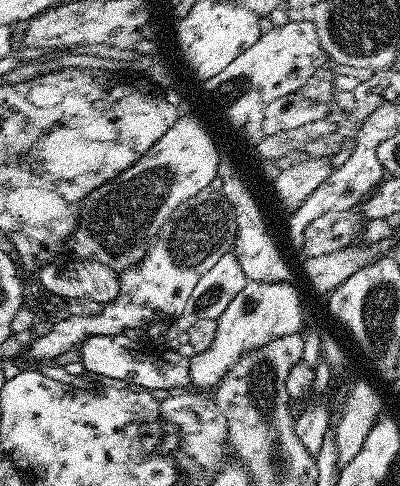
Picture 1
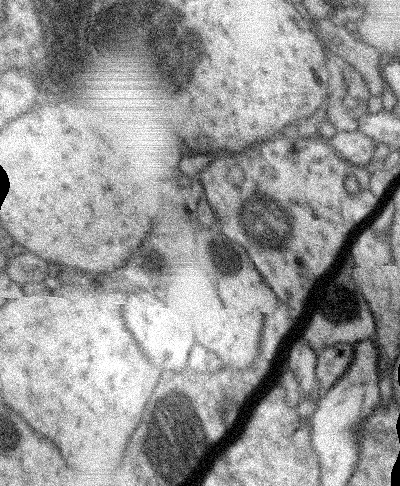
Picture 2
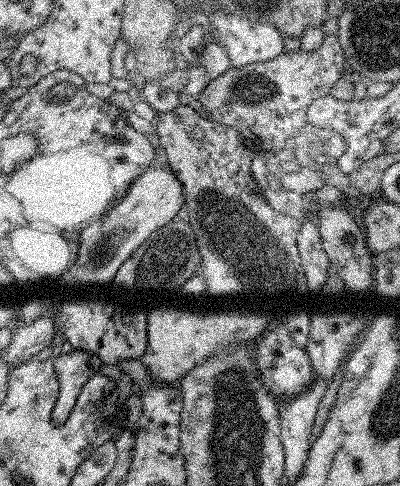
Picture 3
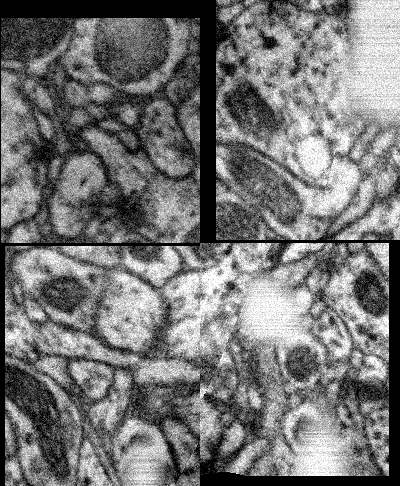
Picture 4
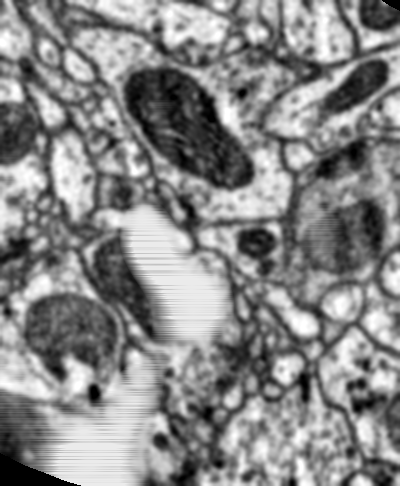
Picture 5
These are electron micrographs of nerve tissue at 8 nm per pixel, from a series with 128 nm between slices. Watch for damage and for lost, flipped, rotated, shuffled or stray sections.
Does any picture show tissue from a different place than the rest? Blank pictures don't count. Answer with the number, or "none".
2

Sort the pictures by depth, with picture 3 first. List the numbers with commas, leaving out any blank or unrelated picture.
3, 1, 4, 5

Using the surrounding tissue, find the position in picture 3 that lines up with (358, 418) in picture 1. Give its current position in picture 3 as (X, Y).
(331, 401)

